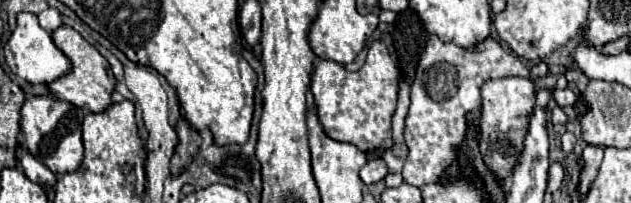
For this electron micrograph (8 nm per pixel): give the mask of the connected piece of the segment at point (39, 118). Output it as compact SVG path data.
M34 96L22 104L20 128L24 132L24 144L30 150L30 154L36 156L42 164L46 164L54 174L74 172L80 166L84 154L84 148L80 146L82 124L74 104L62 102L52 96Z

